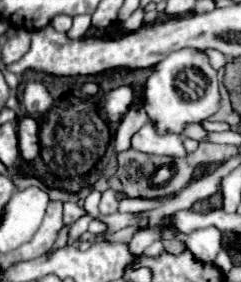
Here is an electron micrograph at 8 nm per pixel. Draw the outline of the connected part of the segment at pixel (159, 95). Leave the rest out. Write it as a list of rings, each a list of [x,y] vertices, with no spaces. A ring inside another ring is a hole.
[[[177,50],[175,54],[169,54],[163,62],[159,62],[151,76],[147,78],[147,84],[145,84],[145,112],[149,116],[151,122],[155,122],[155,128],[157,130],[163,130],[165,132],[175,132],[175,134],[181,134],[183,132],[183,126],[187,122],[201,122],[205,118],[211,118],[215,112],[219,110],[219,90],[217,90],[217,72],[211,68],[209,64],[209,58],[205,54],[199,54],[197,50]],[[187,68],[199,68],[199,72],[207,78],[207,88],[203,92],[201,98],[197,100],[187,100],[183,98],[177,88],[175,88],[175,78],[181,70],[187,70]]]

